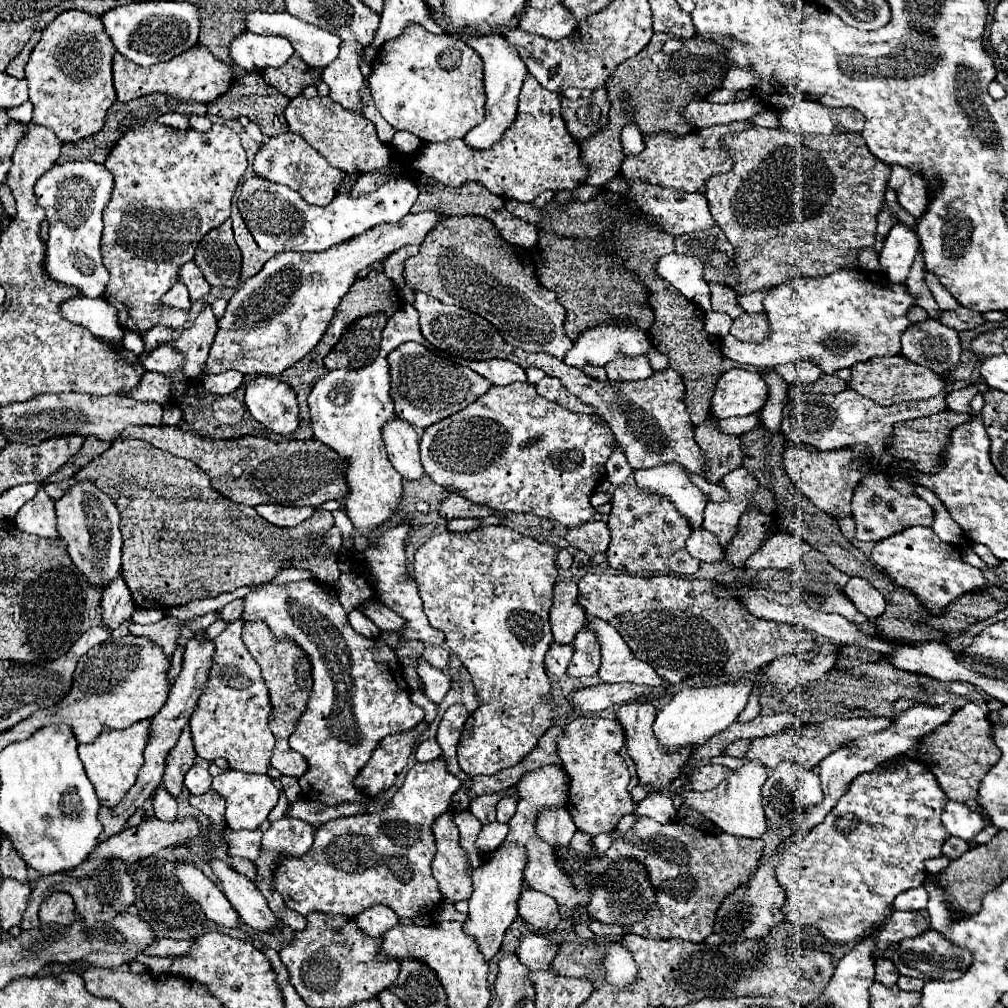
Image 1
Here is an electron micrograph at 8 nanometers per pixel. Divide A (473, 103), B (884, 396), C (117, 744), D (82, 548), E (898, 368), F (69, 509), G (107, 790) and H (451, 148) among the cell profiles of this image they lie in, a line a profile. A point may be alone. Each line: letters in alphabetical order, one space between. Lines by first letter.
A
B E
C G
D F
H

